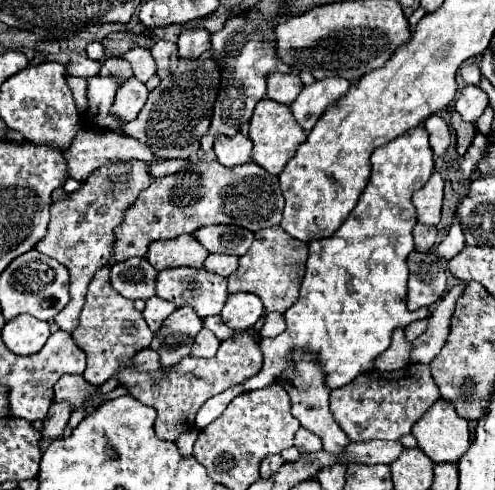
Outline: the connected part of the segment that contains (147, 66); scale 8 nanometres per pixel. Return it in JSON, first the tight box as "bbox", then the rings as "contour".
{"bbox":[123,48,155,82],"contour":[[[131,48],[123,58],[133,66],[133,72],[141,82],[147,82],[155,74],[155,60],[151,58],[149,48]]]}

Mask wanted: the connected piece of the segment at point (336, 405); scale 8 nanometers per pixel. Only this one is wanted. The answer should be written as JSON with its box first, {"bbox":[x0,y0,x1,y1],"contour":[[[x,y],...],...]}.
{"bbox":[331,364,439,442],"contour":[[[409,364],[395,372],[367,372],[331,392],[331,414],[353,442],[399,440],[439,400],[429,364]]]}

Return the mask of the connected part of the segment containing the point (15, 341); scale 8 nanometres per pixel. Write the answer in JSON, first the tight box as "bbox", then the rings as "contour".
{"bbox":[1,314,49,354],"contour":[[[29,314],[17,316],[5,324],[1,330],[5,346],[15,354],[35,354],[49,338],[49,324],[41,322]]]}

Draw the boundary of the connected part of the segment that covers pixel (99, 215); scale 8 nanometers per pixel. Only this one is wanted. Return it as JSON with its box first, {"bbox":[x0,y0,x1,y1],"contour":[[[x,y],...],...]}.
{"bbox":[35,160,151,332],"contour":[[[127,160],[105,164],[97,168],[79,190],[71,192],[67,200],[57,200],[51,204],[51,220],[45,238],[35,244],[35,250],[47,254],[67,266],[71,274],[69,294],[71,302],[55,316],[55,324],[63,332],[73,332],[77,328],[77,316],[83,308],[83,298],[87,284],[93,274],[109,264],[115,250],[115,228],[123,222],[127,208],[137,200],[137,196],[151,184],[149,164],[143,160]]]}

